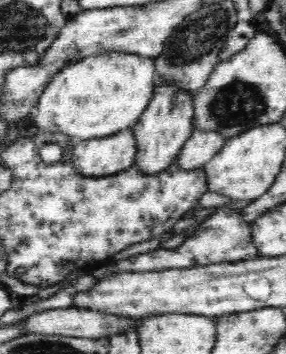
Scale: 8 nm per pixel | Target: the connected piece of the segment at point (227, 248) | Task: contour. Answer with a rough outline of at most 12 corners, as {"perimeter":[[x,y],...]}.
{"perimeter":[[218,208],[174,251],[155,249],[96,279],[122,271],[190,269],[256,259],[241,210]]}

